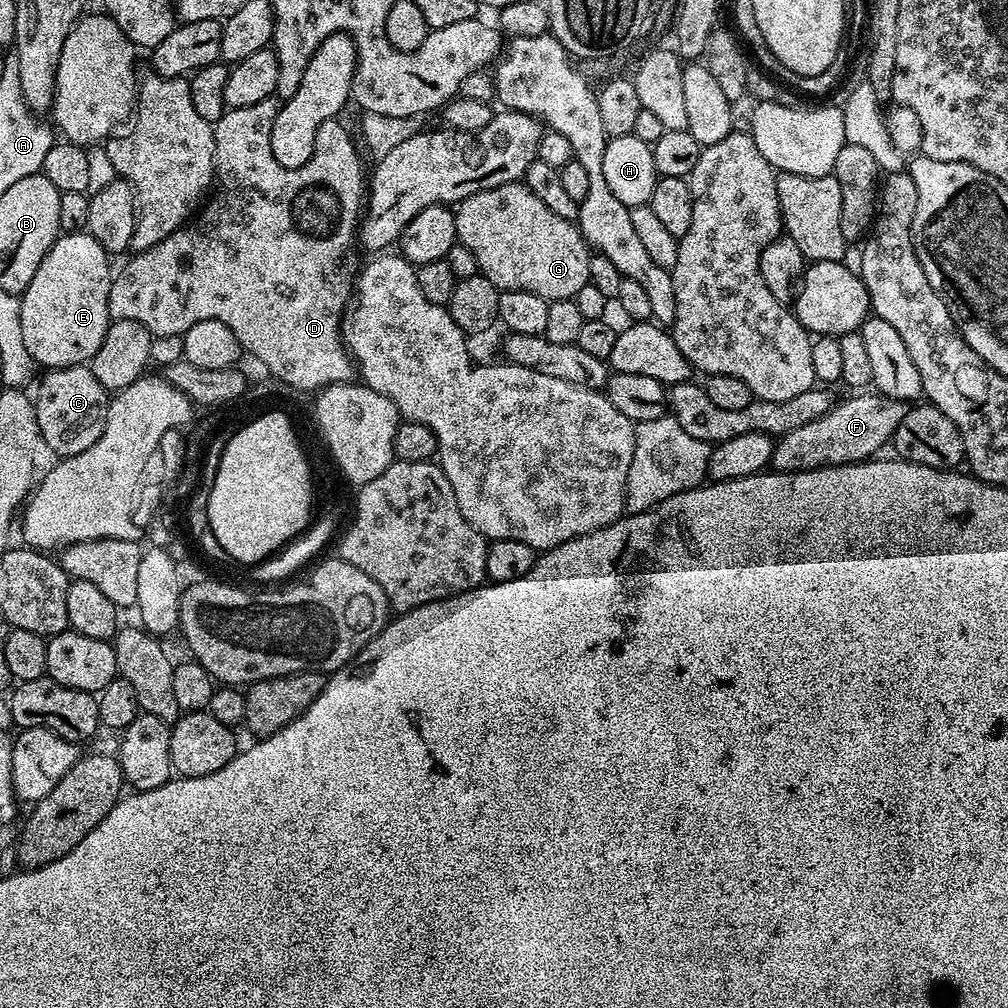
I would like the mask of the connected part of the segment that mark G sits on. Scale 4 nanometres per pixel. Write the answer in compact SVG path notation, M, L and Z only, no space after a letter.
M522 182L500 185L470 194L454 208L456 239L474 254L480 267L479 275L485 276L503 291L530 290L548 301L570 300L589 287L589 245L580 234L579 227L566 218L558 218Z

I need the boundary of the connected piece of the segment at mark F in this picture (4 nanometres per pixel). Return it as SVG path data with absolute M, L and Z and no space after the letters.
M862 392L851 396L854 397L833 405L822 418L798 426L797 429L779 437L773 445L771 471L805 472L828 466L858 464L860 459L856 452L865 452L869 458L877 455L877 451L893 439L899 428L901 401L886 398L876 392Z

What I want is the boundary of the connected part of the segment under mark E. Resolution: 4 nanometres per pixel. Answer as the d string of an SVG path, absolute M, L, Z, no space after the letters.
M87 230L66 232L57 236L46 258L42 258L38 274L34 274L30 286L19 297L23 341L41 369L69 368L75 364L87 365L98 346L102 346L102 338L110 323L108 299L114 279L114 268L108 265L108 261L108 252Z

